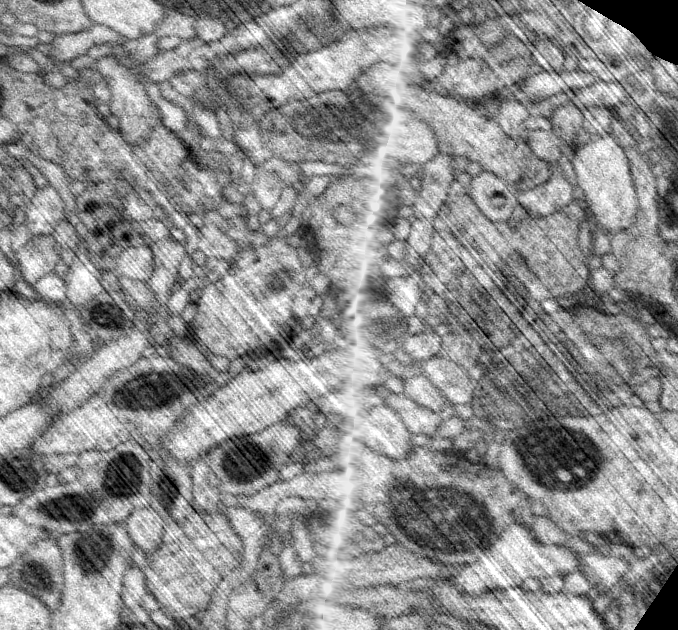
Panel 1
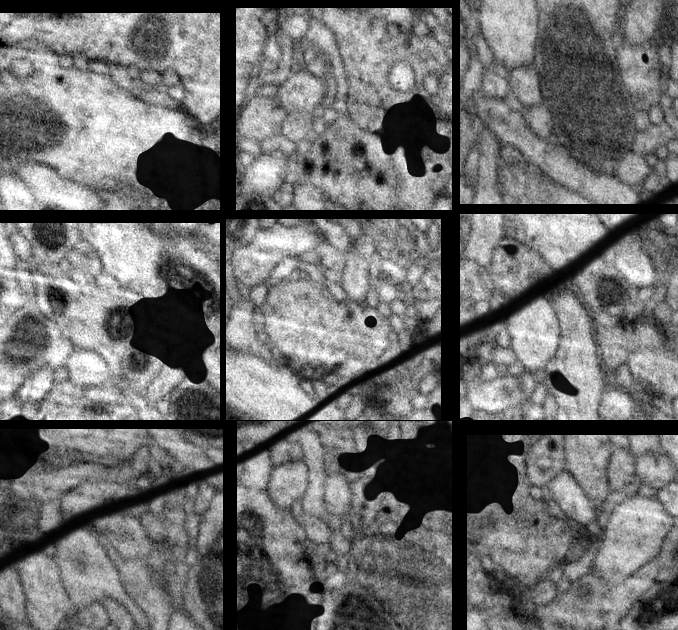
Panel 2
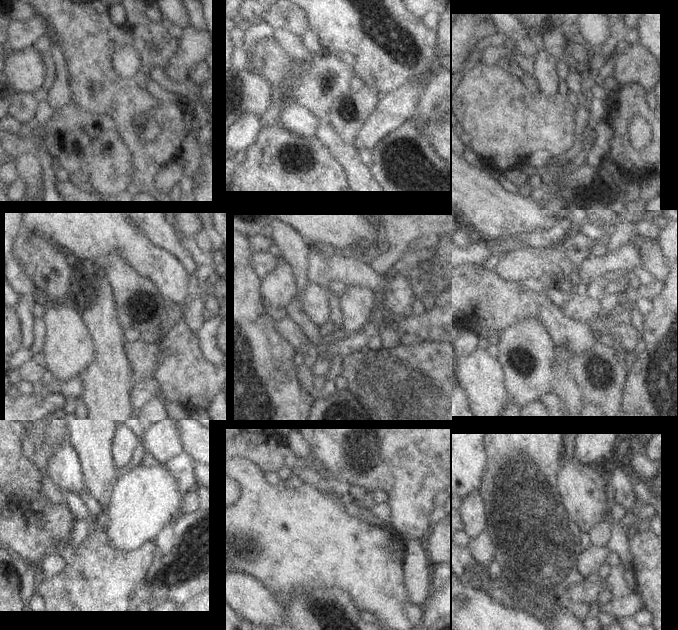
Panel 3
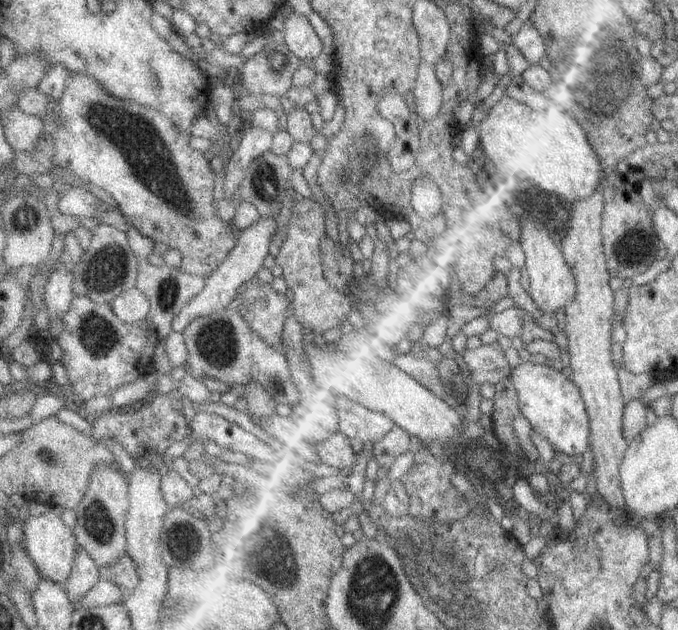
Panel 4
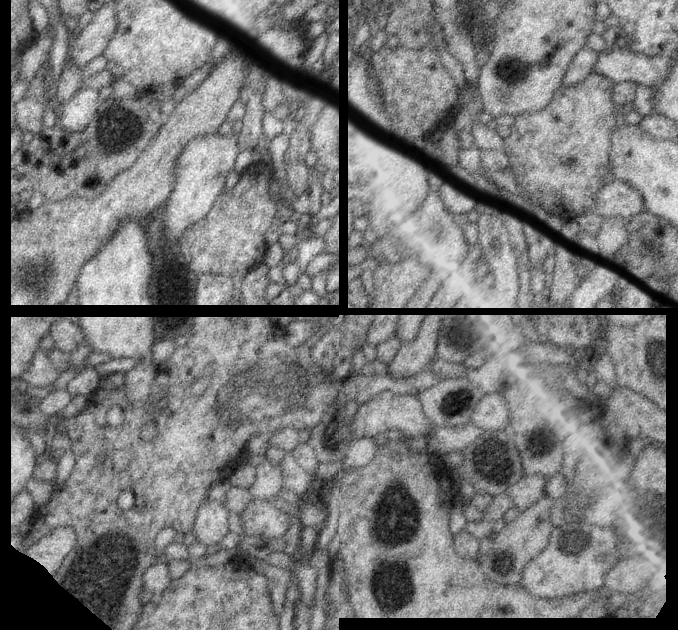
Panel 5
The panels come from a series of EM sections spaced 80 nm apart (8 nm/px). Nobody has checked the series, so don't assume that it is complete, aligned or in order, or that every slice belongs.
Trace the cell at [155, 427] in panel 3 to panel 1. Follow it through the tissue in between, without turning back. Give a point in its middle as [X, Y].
[567, 120]

